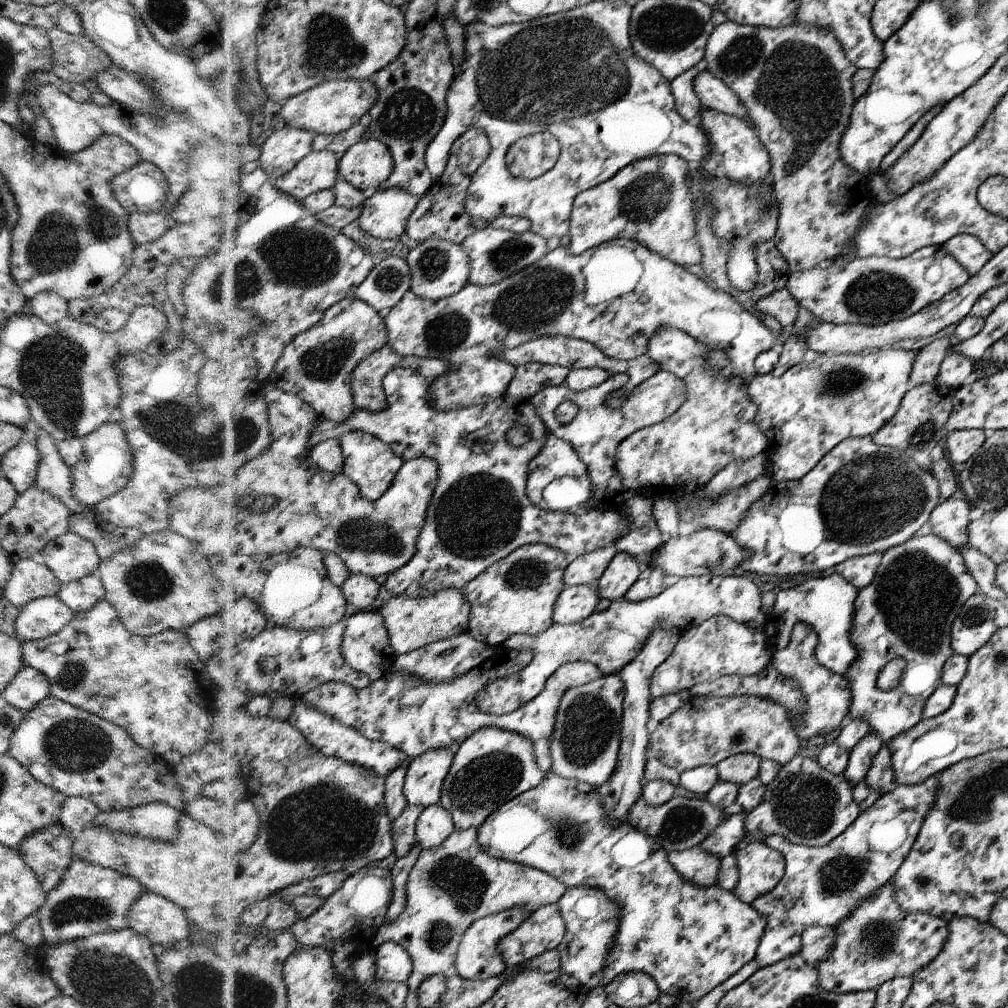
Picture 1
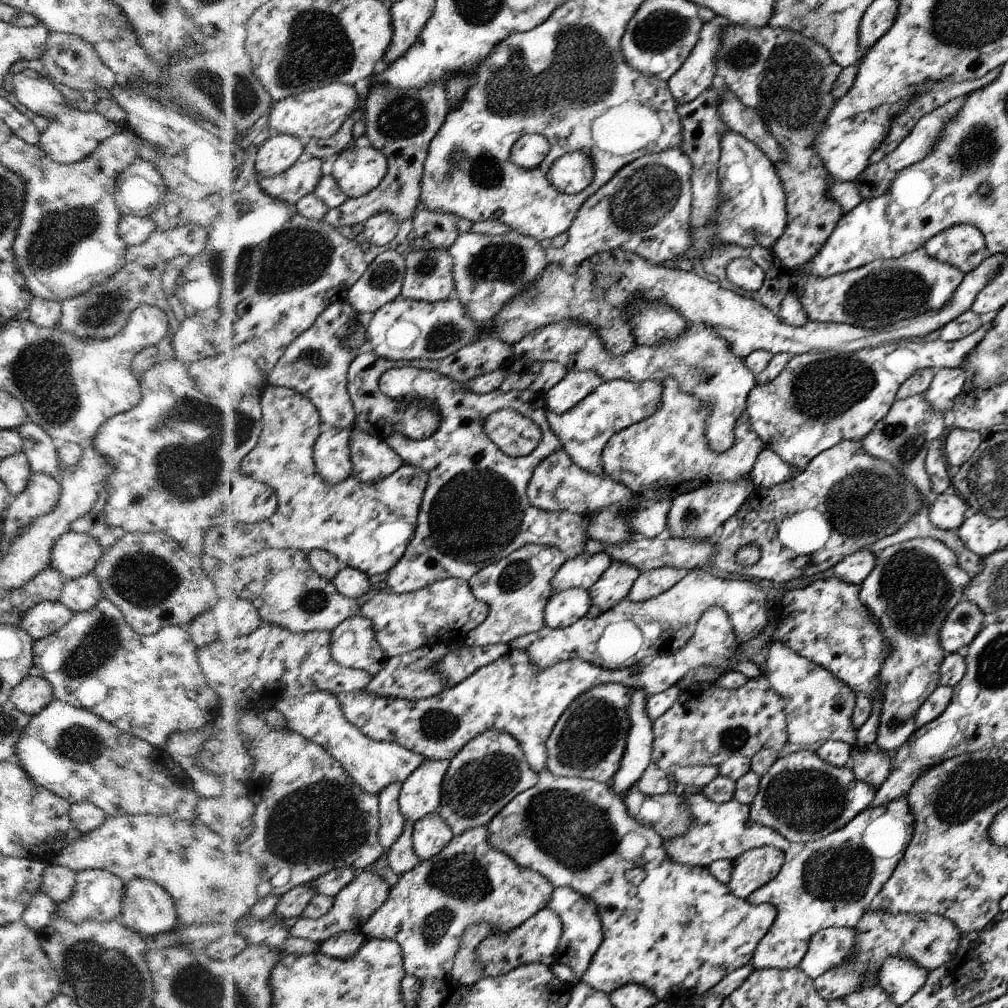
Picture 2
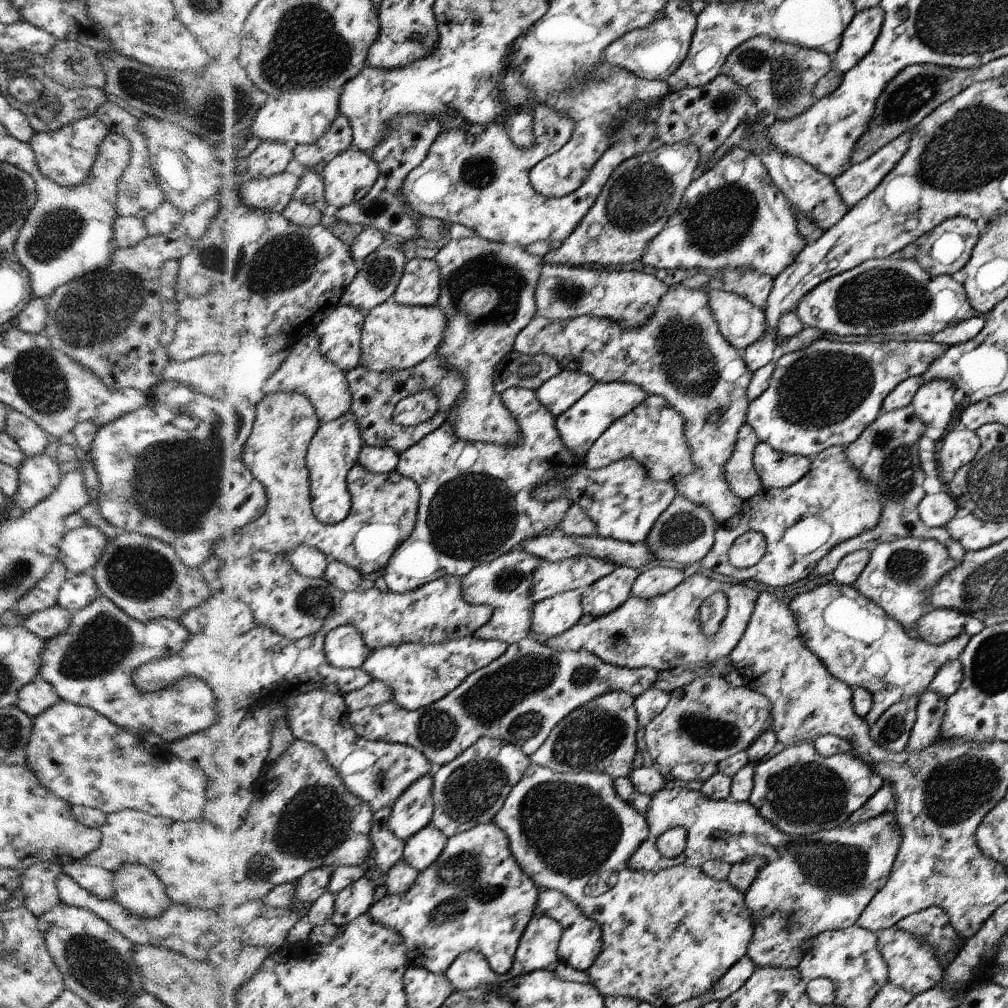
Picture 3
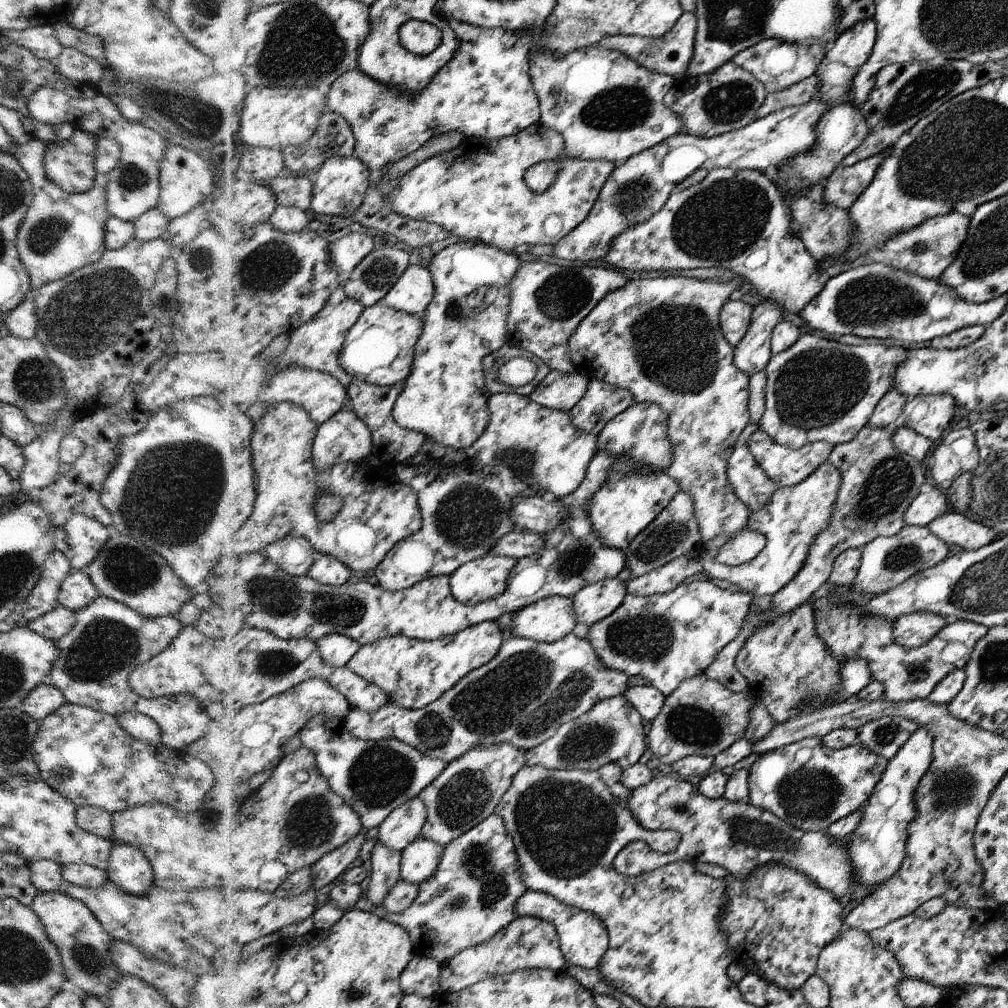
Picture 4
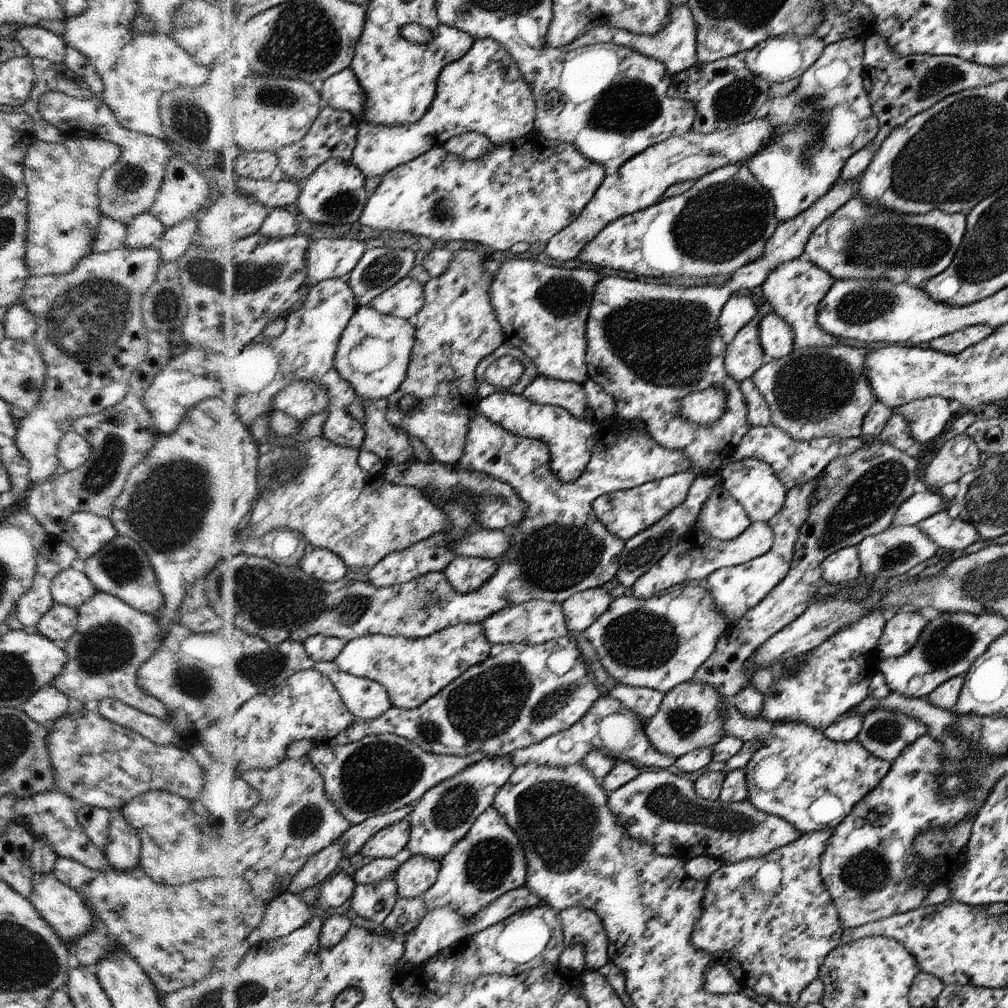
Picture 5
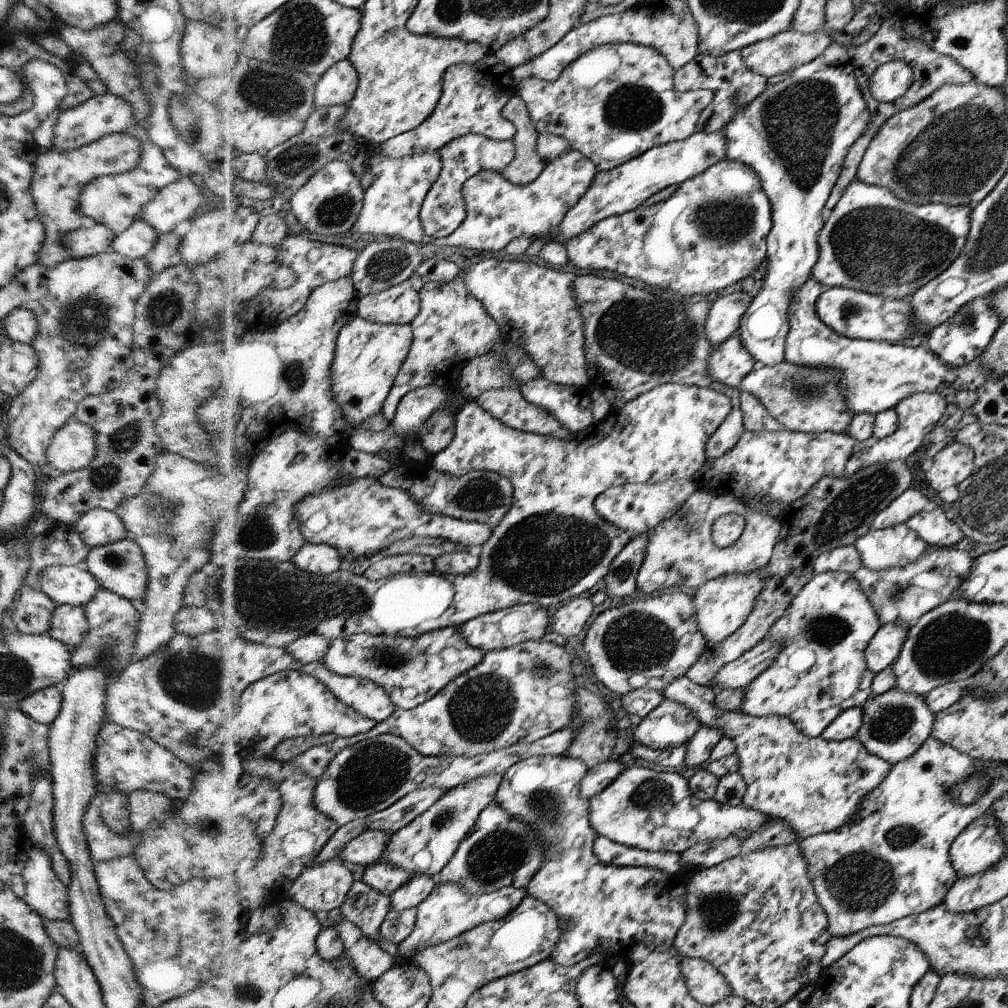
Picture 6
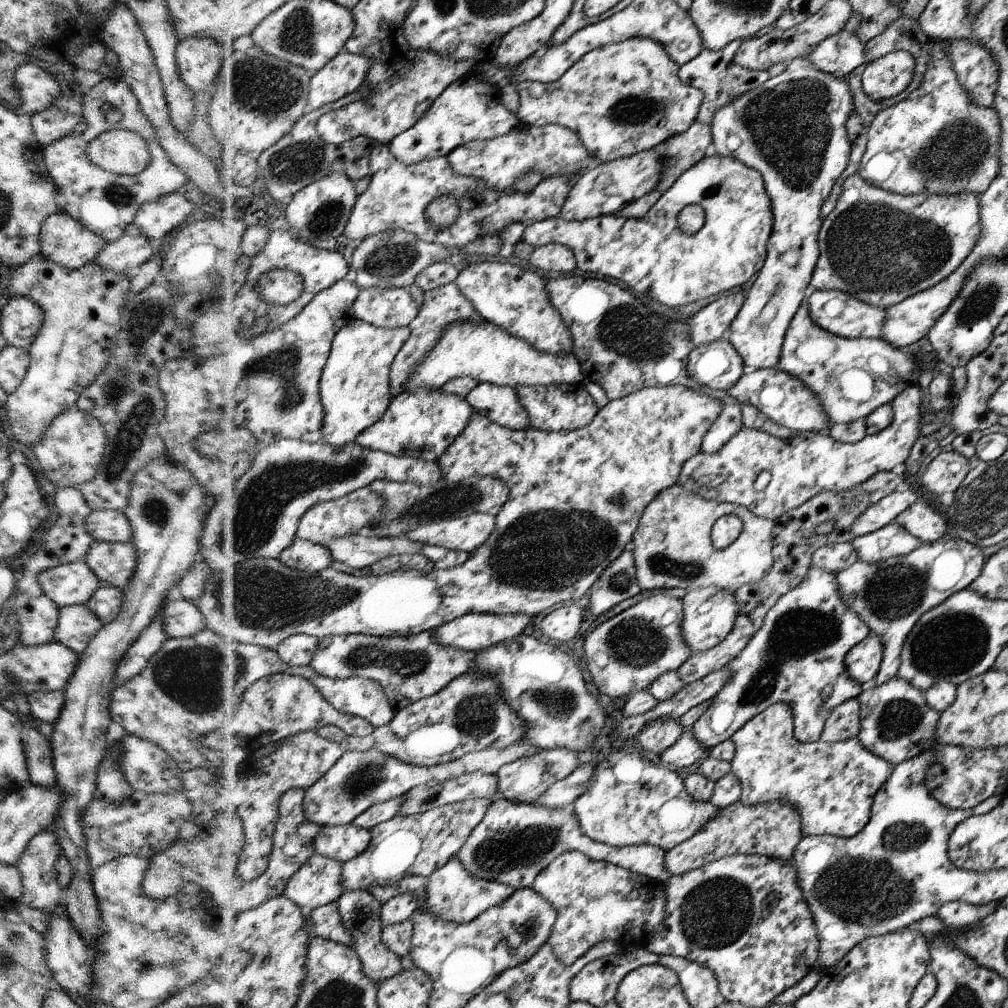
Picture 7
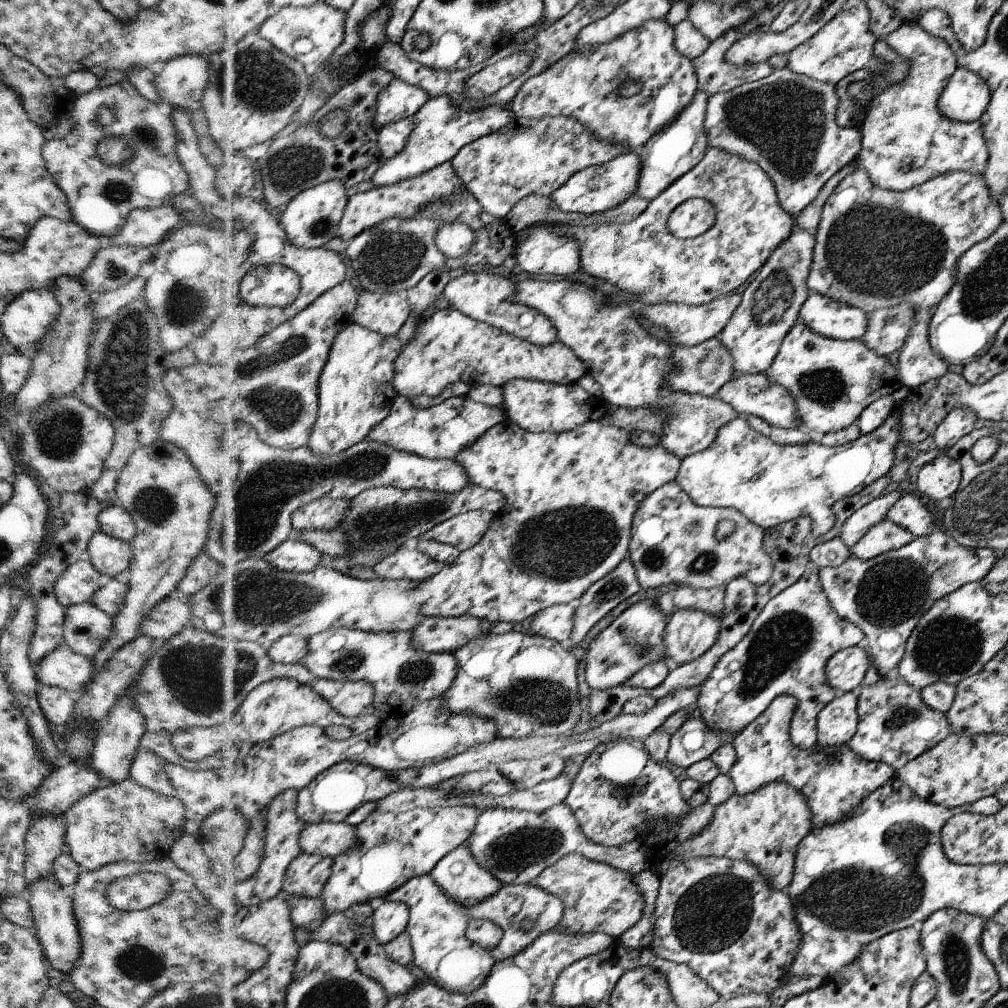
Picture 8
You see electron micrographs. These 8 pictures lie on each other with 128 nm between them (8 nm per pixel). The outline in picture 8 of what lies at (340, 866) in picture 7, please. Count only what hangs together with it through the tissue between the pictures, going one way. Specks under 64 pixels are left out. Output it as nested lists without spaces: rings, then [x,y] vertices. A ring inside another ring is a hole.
[[[302,853],[289,868],[284,893],[292,897],[322,898],[334,863],[332,857]]]

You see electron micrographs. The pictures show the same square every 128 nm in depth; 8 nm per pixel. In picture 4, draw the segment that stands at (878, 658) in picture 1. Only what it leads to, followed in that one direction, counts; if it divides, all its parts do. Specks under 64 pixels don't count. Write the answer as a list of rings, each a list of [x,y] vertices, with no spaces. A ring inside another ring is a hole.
[[[908,525],[898,535],[878,537],[860,548],[862,563],[852,588],[857,593],[881,595],[907,582],[911,576],[942,563],[948,556],[949,546],[926,527]],[[883,716],[859,728],[857,742],[890,761],[919,727],[909,718]]]

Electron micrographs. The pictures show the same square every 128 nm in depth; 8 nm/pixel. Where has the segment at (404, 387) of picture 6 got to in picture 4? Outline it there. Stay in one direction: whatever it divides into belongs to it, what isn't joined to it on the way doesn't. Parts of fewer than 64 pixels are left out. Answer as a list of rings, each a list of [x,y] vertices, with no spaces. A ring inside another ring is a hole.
[[[475,240],[453,243],[432,258],[430,267],[437,289],[434,302],[424,314],[427,326],[417,346],[413,373],[408,378],[406,390],[395,404],[393,413],[400,426],[425,432],[430,440],[465,451],[486,432],[491,421],[489,400],[492,395],[485,385],[483,358],[508,343],[511,282],[523,264],[517,254]]]

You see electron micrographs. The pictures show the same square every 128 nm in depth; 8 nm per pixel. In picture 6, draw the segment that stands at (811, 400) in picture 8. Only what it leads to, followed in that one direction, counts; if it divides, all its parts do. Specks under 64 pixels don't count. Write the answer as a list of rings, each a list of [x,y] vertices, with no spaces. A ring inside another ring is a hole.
[[[809,279],[807,283],[796,292],[796,298],[790,306],[790,334],[787,336],[786,359],[783,362],[790,364],[800,364],[804,366],[814,366],[824,370],[838,370],[840,376],[840,388],[844,388],[844,400],[847,401],[847,408],[856,415],[874,414],[888,411],[895,408],[896,404],[908,399],[908,396],[915,395],[916,392],[942,391],[945,387],[954,386],[955,390],[971,390],[976,392],[983,387],[984,378],[988,376],[988,370],[984,370],[982,364],[978,364],[978,359],[968,365],[954,368],[950,367],[934,353],[924,350],[920,346],[912,348],[906,343],[890,343],[887,341],[872,341],[863,339],[852,339],[841,336],[834,329],[828,328],[818,316],[818,301],[823,293],[829,290],[824,288],[819,281]]]

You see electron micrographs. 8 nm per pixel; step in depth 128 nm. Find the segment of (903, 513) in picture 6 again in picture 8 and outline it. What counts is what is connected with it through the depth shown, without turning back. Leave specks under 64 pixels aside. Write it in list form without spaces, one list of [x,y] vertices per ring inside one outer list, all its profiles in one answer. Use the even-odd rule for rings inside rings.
[[[893,489],[892,492],[888,492],[879,499],[873,500],[870,504],[865,504],[862,508],[859,508],[843,524],[840,538],[844,541],[844,544],[847,544],[853,550],[862,541],[869,528],[887,518],[888,511],[902,495],[904,494]]]

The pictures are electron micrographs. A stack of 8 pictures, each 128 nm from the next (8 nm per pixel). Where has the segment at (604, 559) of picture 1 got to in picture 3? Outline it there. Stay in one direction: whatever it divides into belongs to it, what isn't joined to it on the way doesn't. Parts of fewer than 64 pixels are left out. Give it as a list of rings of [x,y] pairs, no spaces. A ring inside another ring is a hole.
[[[580,554],[566,561],[544,561],[536,568],[532,600],[535,603],[560,595],[562,592],[591,587],[599,579],[616,570],[617,565],[604,558]]]

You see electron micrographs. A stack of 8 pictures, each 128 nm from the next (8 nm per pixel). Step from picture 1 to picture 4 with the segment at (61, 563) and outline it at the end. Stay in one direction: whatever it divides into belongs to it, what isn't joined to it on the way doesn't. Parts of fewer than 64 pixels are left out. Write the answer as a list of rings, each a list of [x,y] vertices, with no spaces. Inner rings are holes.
[[[75,514],[55,532],[55,548],[71,560],[71,571],[82,571],[107,543],[108,530],[95,518]]]

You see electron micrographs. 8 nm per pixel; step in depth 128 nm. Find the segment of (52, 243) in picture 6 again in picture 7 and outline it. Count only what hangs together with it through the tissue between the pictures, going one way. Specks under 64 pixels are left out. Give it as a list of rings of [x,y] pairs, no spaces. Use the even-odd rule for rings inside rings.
[[[112,128],[88,144],[87,158],[108,173],[135,176],[148,167],[151,155],[138,134]]]

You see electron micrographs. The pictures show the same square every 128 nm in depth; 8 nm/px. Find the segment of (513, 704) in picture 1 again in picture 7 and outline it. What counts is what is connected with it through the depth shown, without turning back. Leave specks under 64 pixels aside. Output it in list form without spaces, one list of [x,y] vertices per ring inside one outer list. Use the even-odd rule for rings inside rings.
[[[668,593],[654,594],[594,628],[584,644],[585,662],[600,694],[606,694],[612,699],[627,698],[636,691],[651,687],[666,672],[678,671],[691,659],[692,650],[683,638],[683,600],[671,598]]]

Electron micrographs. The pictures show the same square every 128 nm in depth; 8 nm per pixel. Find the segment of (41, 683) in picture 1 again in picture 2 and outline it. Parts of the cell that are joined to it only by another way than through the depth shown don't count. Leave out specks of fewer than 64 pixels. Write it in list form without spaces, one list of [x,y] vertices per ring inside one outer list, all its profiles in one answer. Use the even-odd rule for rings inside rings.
[[[28,674],[11,690],[9,699],[18,710],[34,716],[52,702],[53,686],[44,677]]]

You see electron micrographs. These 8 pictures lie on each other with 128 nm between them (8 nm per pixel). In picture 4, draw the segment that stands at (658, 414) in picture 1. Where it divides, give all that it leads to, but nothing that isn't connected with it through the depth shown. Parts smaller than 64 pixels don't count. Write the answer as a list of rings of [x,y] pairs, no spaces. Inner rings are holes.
[[[590,380],[587,394],[567,413],[580,432],[597,436],[610,420],[622,414],[634,402],[635,397],[628,389],[601,380]]]

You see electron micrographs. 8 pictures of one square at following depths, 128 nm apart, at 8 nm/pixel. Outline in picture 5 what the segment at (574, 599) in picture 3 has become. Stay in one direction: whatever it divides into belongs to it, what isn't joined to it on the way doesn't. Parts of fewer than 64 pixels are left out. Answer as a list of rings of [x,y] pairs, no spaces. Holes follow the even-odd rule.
[[[530,600],[528,603],[504,608],[503,611],[496,612],[496,615],[488,616],[480,624],[483,625],[487,640],[495,649],[505,645],[518,647],[521,643],[545,644],[569,634],[562,604],[542,600]]]

